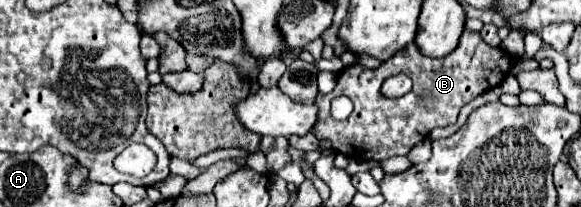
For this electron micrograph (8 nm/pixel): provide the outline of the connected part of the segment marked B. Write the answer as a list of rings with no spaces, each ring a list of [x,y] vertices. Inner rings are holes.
[[[469,29],[463,31],[461,41],[455,51],[441,59],[431,59],[419,53],[415,43],[403,47],[393,59],[387,59],[379,69],[367,69],[361,63],[345,67],[337,85],[327,95],[317,95],[315,103],[319,105],[319,119],[313,127],[313,135],[319,141],[331,141],[331,149],[347,155],[355,161],[383,161],[395,155],[407,155],[411,147],[429,137],[435,127],[447,127],[457,121],[459,109],[471,99],[479,97],[487,89],[497,87],[509,73],[511,59],[501,51],[501,47],[487,45],[479,33]],[[405,73],[413,79],[413,89],[405,97],[387,99],[379,93],[381,83],[391,77]],[[337,95],[347,95],[355,109],[345,121],[335,121],[329,115],[329,103]]]

